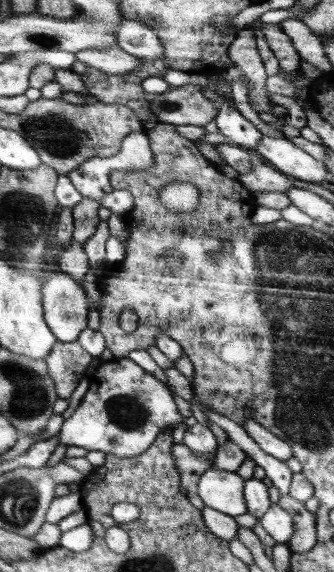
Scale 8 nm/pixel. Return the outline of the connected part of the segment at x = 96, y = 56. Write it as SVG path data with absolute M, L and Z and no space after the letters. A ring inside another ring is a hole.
M111 46L111 48L103 48L103 50L97 50L97 48L79 50L76 58L83 64L109 75L123 76L142 65L141 59L124 52L119 46Z

